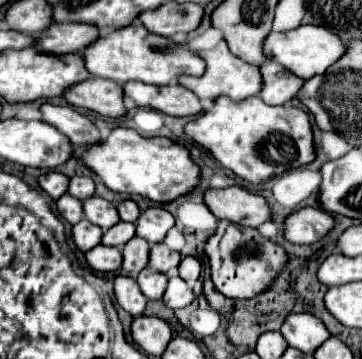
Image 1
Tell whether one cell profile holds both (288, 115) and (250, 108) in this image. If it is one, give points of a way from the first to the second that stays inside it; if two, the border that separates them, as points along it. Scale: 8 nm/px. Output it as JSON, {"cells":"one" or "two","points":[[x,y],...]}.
{"cells":"one","points":[[269,111]]}

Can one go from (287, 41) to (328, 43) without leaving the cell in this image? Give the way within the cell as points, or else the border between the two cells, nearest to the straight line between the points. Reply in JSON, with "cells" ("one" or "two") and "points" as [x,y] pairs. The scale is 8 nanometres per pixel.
{"cells":"one","points":[[307,42]]}

